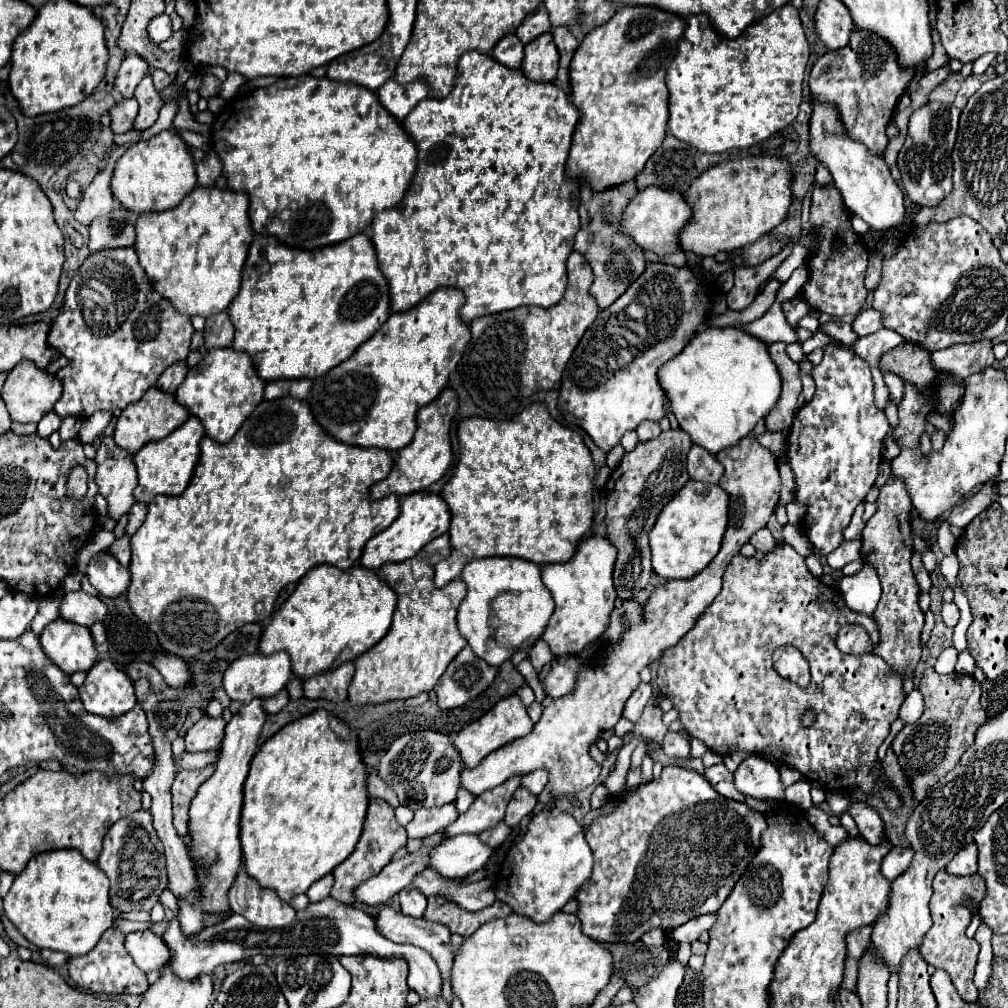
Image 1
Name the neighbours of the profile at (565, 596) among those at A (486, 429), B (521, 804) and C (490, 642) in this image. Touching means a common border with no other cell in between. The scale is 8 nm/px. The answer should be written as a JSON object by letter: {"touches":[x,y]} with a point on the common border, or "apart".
{"A":{"touches":[572,555]},"B":"apart","C":{"touches":[552,598]}}

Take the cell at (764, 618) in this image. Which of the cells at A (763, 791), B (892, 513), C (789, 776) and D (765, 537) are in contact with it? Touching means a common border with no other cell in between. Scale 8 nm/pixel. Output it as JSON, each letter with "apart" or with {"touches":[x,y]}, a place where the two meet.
{"A":{"touches":[758,754]},"B":{"touches":[889,666]},"C":{"touches":[792,768]},"D":{"touches":[768,553]}}

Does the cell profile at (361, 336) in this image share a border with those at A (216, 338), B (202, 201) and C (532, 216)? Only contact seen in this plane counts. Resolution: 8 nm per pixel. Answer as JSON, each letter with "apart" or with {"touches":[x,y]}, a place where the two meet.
{"A":{"touches":[232,326]},"B":{"touches":[242,272]},"C":{"touches":[382,271]}}

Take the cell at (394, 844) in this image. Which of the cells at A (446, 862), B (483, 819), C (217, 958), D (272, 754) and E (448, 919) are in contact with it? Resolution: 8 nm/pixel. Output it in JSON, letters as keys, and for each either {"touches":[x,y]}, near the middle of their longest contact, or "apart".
{"A":"apart","B":"apart","C":{"touches":[340,900]},"D":{"touches":[358,839]},"E":"apart"}

